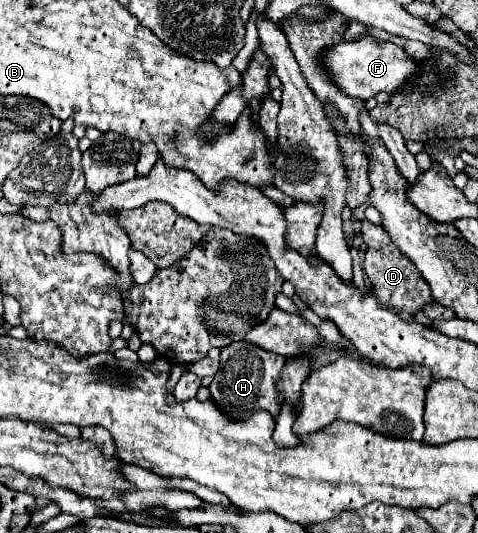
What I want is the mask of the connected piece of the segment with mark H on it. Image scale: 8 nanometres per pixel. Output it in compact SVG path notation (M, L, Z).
M237 341L221 349L221 365L219 371L213 377L211 399L219 405L221 411L225 411L233 419L247 419L255 411L269 411L273 417L279 415L279 403L281 393L277 389L277 381L281 379L283 365L287 363L287 357L275 355L271 351L263 351L261 347L255 347L255 343Z

